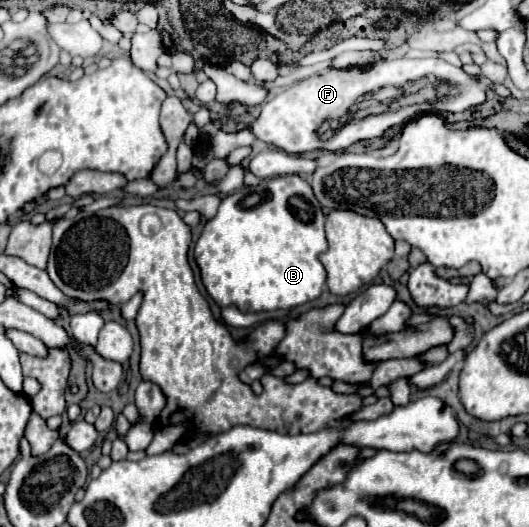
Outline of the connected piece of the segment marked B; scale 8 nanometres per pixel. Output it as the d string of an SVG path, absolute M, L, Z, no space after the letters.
M287 174L287 176L277 176L277 178L269 178L269 180L263 180L259 182L257 186L243 186L241 190L233 192L233 194L227 194L223 200L221 200L221 206L219 206L219 212L215 218L207 220L207 224L203 226L203 232L195 244L195 262L201 270L201 282L203 286L207 288L209 296L223 308L223 306L231 306L235 304L241 312L269 312L269 310L287 310L287 308L293 308L293 306L299 306L299 304L305 304L309 300L315 300L321 290L323 290L323 284L325 284L325 268L319 260L321 252L327 250L327 240L325 240L325 232L323 232L323 212L321 212L321 206L319 206L319 200L315 198L313 190L311 190L311 184L301 178L299 174Z

